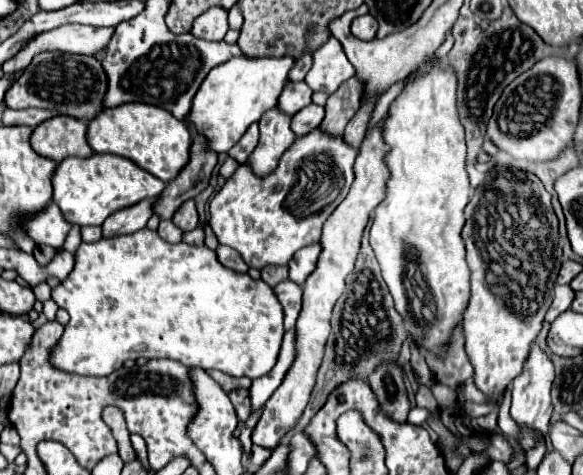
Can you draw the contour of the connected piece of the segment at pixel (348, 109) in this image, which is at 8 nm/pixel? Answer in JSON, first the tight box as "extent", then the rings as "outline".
{"extent":[321,76,361,136],"outline":[[[353,76],[347,82],[343,82],[343,86],[331,94],[327,98],[325,104],[325,118],[321,122],[321,130],[327,136],[343,136],[343,130],[347,126],[347,122],[353,118],[353,114],[359,110],[361,106],[361,82]]]}

